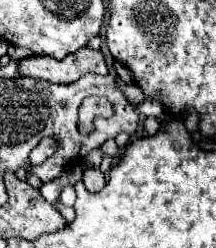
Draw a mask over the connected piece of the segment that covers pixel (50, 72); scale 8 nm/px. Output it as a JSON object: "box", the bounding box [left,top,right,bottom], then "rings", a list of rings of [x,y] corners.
{"box":[19,46,109,84],"rings":[[[87,46],[79,52],[55,60],[51,56],[29,56],[19,60],[19,74],[35,80],[47,80],[53,84],[71,84],[83,74],[109,74],[105,58],[99,50],[89,50]]]}

